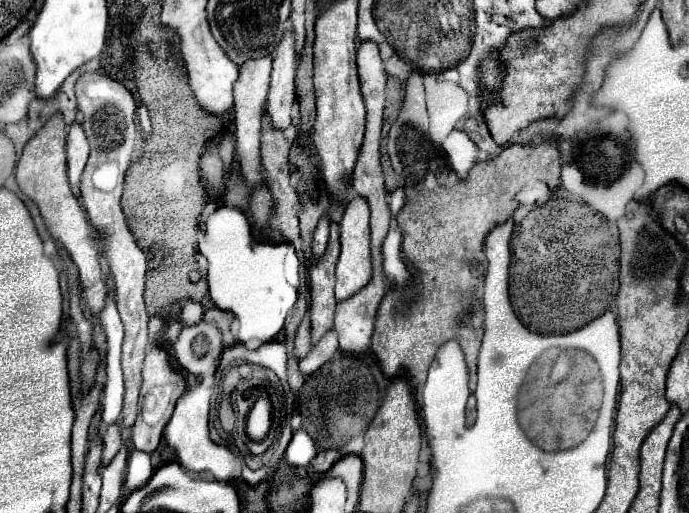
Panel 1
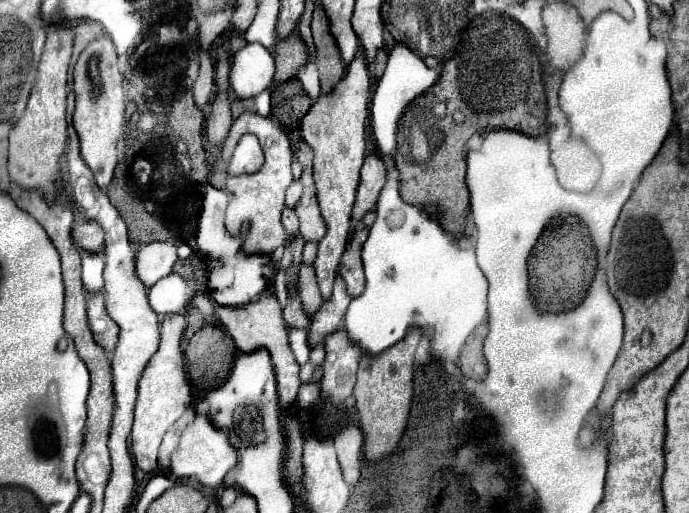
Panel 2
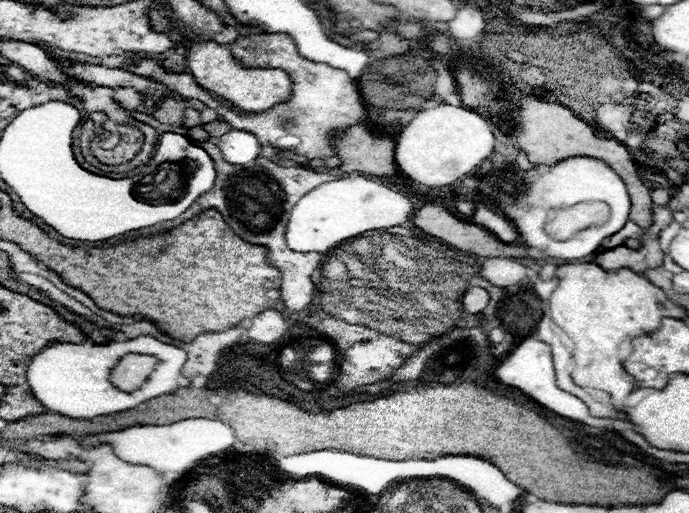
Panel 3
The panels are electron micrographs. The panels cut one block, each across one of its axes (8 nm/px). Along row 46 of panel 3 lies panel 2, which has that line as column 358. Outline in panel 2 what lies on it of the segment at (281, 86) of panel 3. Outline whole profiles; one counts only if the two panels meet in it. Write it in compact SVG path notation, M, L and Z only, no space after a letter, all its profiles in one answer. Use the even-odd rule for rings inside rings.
M376 154L368 156L360 170L360 186L356 192L352 224L350 224L352 232L360 226L360 220L364 218L364 214L368 214L370 210L376 210L378 194L384 188L384 182L386 182L386 168L384 168L382 158L378 158Z

